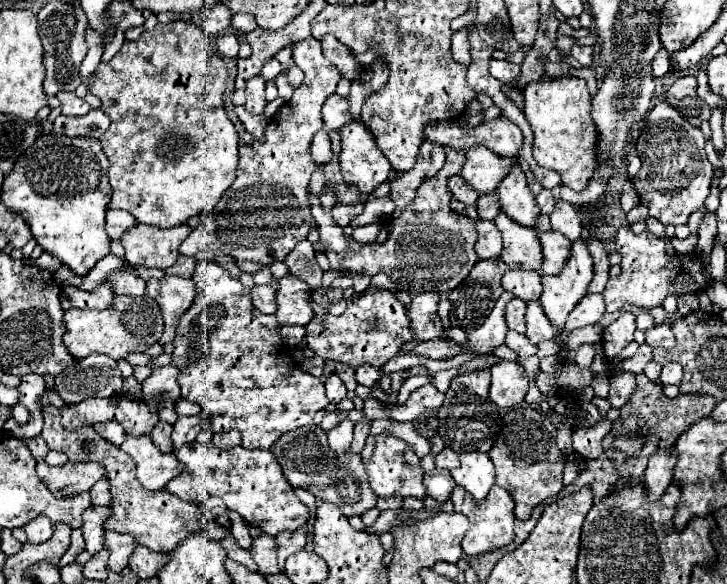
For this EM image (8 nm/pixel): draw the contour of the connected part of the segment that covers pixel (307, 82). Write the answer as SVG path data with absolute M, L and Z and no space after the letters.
M315 38L301 40L293 46L293 62L305 72L299 88L295 88L289 102L285 102L269 120L265 136L269 140L257 140L253 144L239 146L239 170L237 180L217 202L215 210L205 214L199 228L195 228L181 244L179 252L195 256L201 250L223 250L237 260L243 272L255 274L261 266L269 266L285 256L305 240L311 228L317 228L315 218L307 202L307 186L311 172L323 170L329 184L335 188L335 198L345 204L353 204L359 192L355 186L345 186L339 170L339 132L331 132L333 158L329 164L319 166L311 158L313 134L323 128L321 106L335 92L341 80L339 70L321 54L321 42Z

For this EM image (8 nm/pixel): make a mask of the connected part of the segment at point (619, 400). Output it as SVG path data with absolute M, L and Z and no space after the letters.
M619 372L617 376L611 378L611 390L607 402L611 404L611 408L621 408L623 404L629 402L633 390L635 390L635 376L629 372Z

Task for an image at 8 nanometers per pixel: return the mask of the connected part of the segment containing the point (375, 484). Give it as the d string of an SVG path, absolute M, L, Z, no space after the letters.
M379 434L379 436L367 436L367 444L361 452L363 464L369 474L371 490L377 496L389 498L389 496L401 496L401 498L425 498L425 486L423 486L423 470L419 466L421 458L413 452L413 448L391 436L391 434Z

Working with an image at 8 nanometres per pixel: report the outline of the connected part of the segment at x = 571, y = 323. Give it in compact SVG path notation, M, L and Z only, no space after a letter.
M587 294L571 312L571 316L567 318L565 324L565 332L589 326L589 324L597 324L603 316L605 308L603 308L603 296L601 294Z

